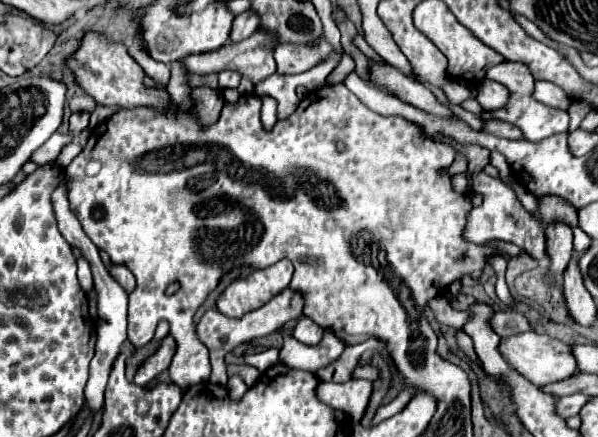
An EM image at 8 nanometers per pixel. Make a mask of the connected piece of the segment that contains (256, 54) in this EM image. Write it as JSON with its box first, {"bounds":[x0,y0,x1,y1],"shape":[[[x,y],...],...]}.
{"bounds":[181,33,277,85],"shape":[[[253,33],[249,39],[237,43],[237,45],[225,45],[217,51],[211,53],[201,53],[201,55],[189,55],[185,59],[181,59],[181,65],[185,65],[187,73],[195,73],[195,75],[211,75],[211,73],[221,73],[225,69],[233,69],[237,73],[241,73],[243,77],[249,77],[255,85],[265,81],[269,75],[273,75],[277,71],[275,59],[273,59],[273,49],[275,49],[275,37],[271,37],[269,33]]]}

